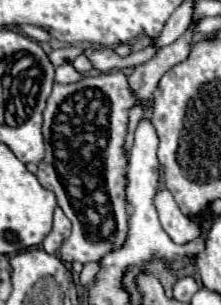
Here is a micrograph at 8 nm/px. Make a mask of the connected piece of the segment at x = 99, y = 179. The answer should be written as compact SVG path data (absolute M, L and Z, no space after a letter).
M120 70L106 72L100 76L86 76L72 84L54 82L54 90L48 98L44 110L44 146L46 156L38 164L38 182L52 190L58 206L64 210L72 222L72 234L60 246L60 260L64 262L100 262L108 250L116 250L126 240L128 230L128 212L124 202L126 170L128 160L124 152L124 140L128 134L128 112L130 108L140 106L142 110L152 106L152 100L138 100L134 90L128 84L128 76Z

